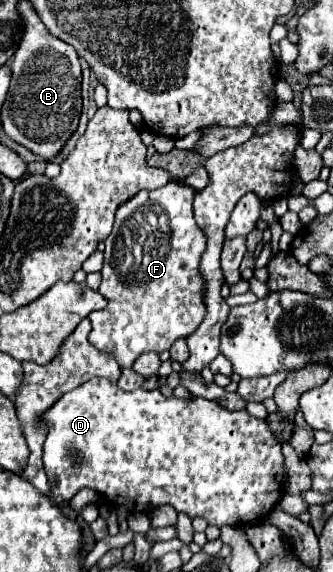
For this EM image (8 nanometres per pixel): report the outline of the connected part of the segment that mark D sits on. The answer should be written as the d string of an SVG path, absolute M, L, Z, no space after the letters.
M90 379L82 385L78 385L76 389L68 391L64 397L60 397L52 409L46 411L46 421L48 421L48 437L46 437L46 445L44 445L44 469L48 471L48 477L56 481L56 487L52 489L52 495L62 497L62 501L70 501L72 495L82 489L82 487L90 487L102 495L106 495L106 499L110 499L112 505L126 505L132 513L136 511L146 511L146 507L160 507L170 503L176 511L188 513L190 517L204 517L210 525L222 527L222 525L236 525L236 523L254 523L264 519L272 507L278 503L280 499L280 491L282 491L282 479L284 479L284 457L282 457L282 447L276 443L274 435L270 433L266 421L252 417L246 409L242 411L228 411L224 407L220 407L216 401L208 401L202 397L194 397L190 401L178 399L178 397L170 397L166 399L160 389L154 391L146 391L146 389L136 389L130 393L124 393L118 389L116 383L112 383L110 379Z

